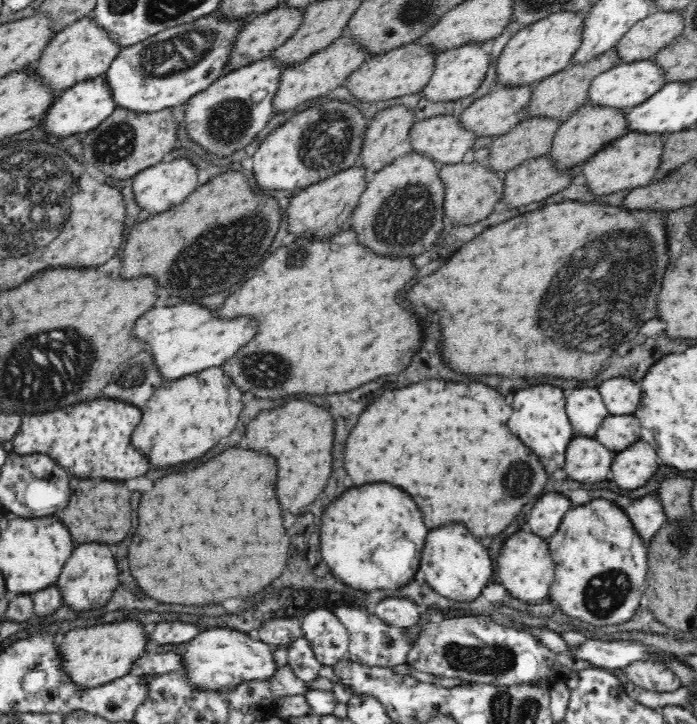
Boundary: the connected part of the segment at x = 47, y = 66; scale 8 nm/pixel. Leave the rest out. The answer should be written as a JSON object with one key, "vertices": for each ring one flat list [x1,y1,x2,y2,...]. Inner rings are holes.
{"vertices":[[90,15,57,32,52,42,44,47,40,60,33,66,36,75,52,90,62,92,62,88,65,90,74,86,74,82,90,80,104,74,121,48,119,44,116,46,116,42,110,39,110,35,103,28,94,23,94,18]]}

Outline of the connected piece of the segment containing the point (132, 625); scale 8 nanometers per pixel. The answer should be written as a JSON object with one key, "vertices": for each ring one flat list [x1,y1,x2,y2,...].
{"vertices":[[114,620,102,624,76,628,64,636,59,652,63,654,63,669,77,684,96,688,100,684,130,674,132,665,146,654,150,646,150,634,146,633,142,622,136,620]]}

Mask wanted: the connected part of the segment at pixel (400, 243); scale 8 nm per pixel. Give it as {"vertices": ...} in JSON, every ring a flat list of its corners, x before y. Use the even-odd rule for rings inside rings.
{"vertices":[[410,153,371,174,349,220,358,240,382,256,416,256,424,252,440,234,445,216,445,184,439,168,427,154]]}

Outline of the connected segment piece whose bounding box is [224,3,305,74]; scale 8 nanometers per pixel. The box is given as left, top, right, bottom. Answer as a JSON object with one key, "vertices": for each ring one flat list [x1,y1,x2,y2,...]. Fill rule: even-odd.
{"vertices":[[284,3,276,7,276,9,249,18,243,26,243,29,239,32,240,36,235,41,231,57,229,58,228,64,224,67,226,74,234,70,239,70,243,66,248,66,264,57,272,56,273,50,276,50,279,46,282,46,286,41,290,40,300,28,300,25,304,22,304,11,304,8,294,8]]}

